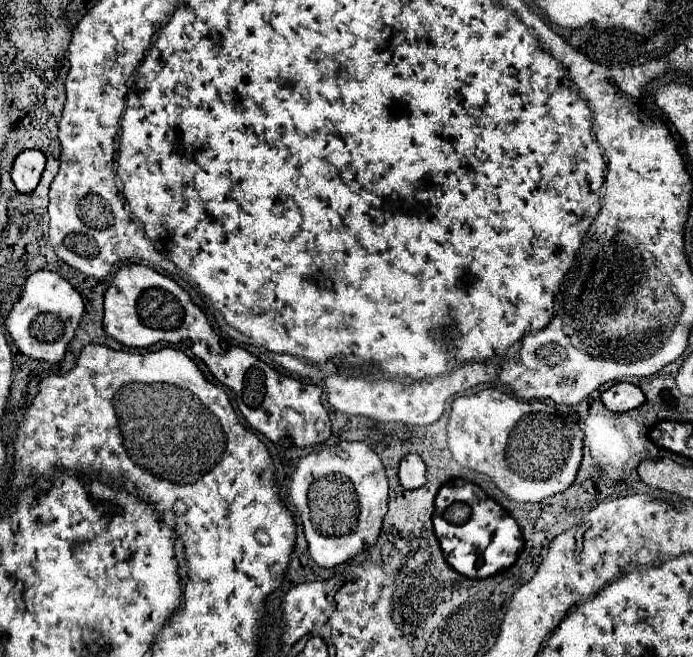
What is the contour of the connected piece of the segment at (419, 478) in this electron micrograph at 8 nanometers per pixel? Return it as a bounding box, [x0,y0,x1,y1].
[399,453,425,489]

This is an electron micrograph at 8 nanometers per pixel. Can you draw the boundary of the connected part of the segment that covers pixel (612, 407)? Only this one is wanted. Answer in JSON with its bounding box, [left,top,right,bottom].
[601,383,645,413]

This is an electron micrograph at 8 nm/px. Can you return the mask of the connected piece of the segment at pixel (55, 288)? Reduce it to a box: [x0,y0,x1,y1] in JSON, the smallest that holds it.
[5,271,85,363]

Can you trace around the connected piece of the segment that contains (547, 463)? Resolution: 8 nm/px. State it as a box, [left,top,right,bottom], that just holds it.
[447,389,583,503]

